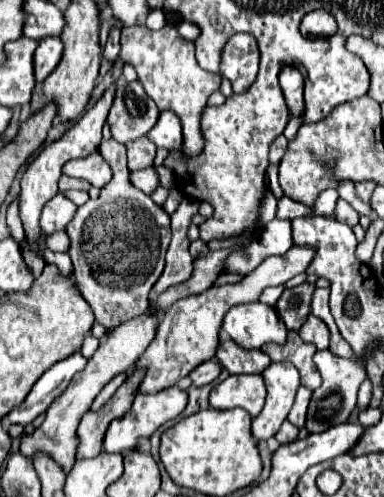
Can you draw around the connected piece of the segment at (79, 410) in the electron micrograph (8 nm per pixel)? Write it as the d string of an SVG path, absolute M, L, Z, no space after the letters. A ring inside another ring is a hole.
M147 310L145 314L123 322L121 326L117 326L117 330L113 330L107 338L107 342L103 342L97 352L89 358L85 370L81 370L81 374L73 376L73 382L69 382L65 394L49 408L43 424L31 434L31 436L23 436L21 438L21 454L33 460L35 452L47 452L53 460L57 460L57 464L61 464L61 468L65 472L71 470L71 466L75 464L75 450L77 450L77 426L81 421L81 416L91 408L95 396L101 392L101 388L115 378L121 372L127 372L133 362L137 362L137 358L141 356L141 352L151 344L151 340L155 338L157 332L157 324L159 318L157 314L153 314L151 310Z

